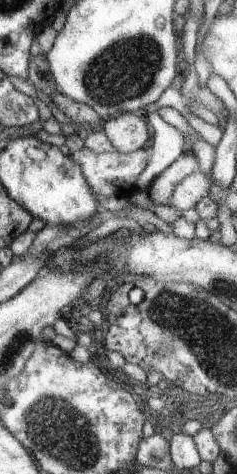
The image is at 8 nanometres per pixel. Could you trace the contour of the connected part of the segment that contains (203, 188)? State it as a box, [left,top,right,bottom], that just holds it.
[171,171,211,211]

